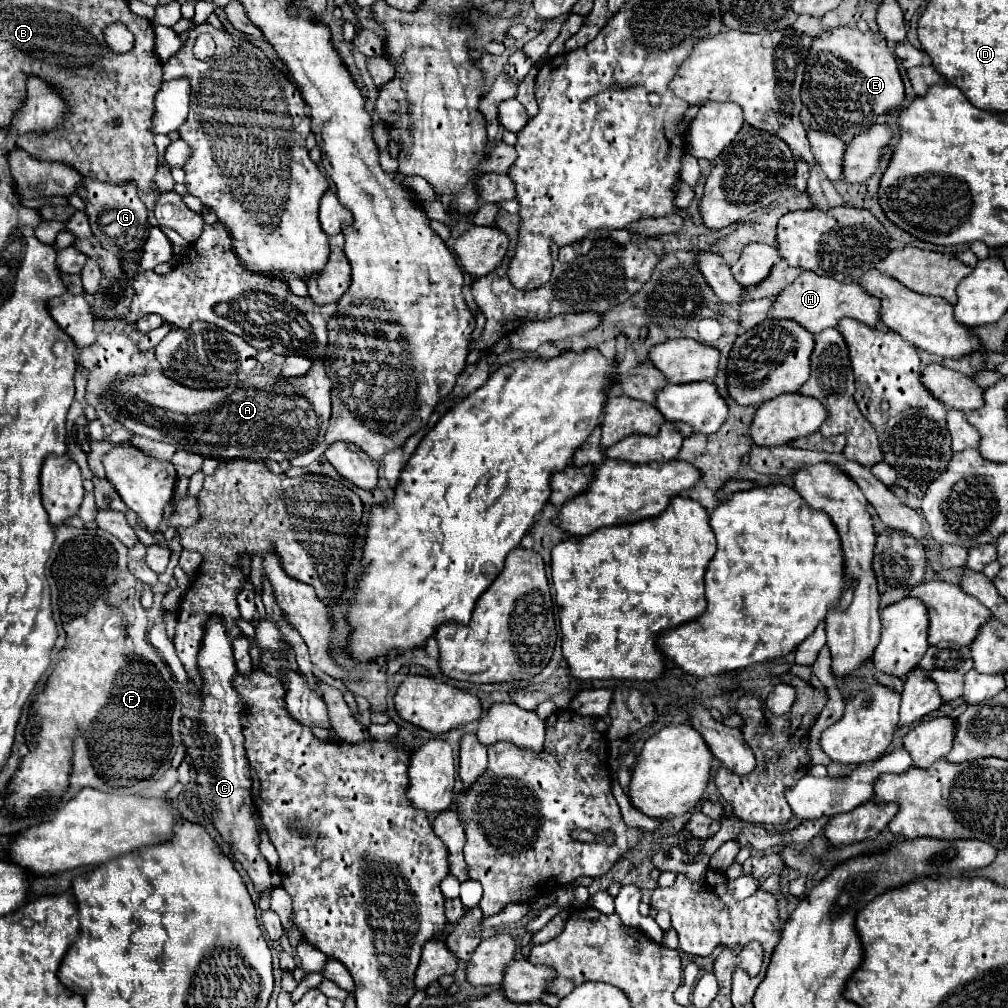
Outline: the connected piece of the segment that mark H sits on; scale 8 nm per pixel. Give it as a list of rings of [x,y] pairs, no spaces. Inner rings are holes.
[[[801,271],[801,275],[775,297],[769,309],[769,319],[795,321],[813,335],[827,327],[837,327],[839,319],[843,317],[877,327],[881,325],[879,323],[879,301],[867,295],[857,283],[839,283],[835,279],[821,279],[813,271]]]

